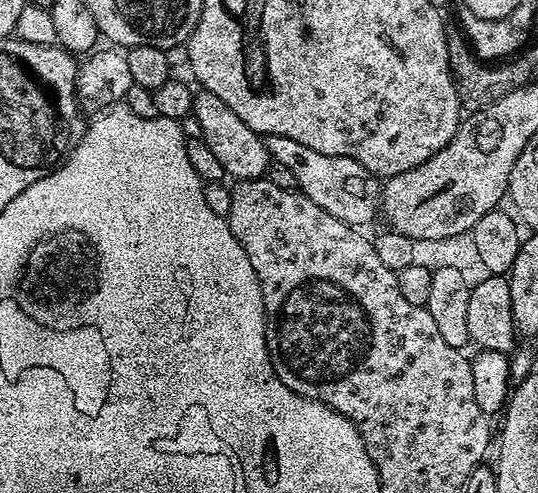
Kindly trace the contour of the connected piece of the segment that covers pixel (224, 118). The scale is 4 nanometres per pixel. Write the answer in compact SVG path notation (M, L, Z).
M201 89L192 99L191 117L196 118L196 126L200 129L197 130L199 137L204 139L210 152L214 152L214 157L222 163L225 175L229 179L265 177L270 165L265 139L252 130L250 124L240 119L238 112L234 112L230 104L218 100L214 92Z

